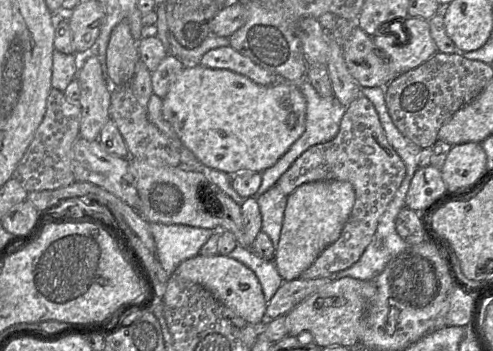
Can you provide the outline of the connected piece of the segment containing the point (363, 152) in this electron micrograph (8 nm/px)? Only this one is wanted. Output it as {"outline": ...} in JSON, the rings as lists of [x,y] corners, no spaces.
{"outline":[[[364,96],[357,97],[346,107],[337,135],[328,142],[307,149],[276,184],[286,196],[305,183],[326,180],[347,181],[355,191],[352,211],[339,238],[320,253],[312,265],[301,274],[301,279],[329,277],[333,273],[348,269],[360,259],[405,173],[405,164],[389,144],[373,104]]]}

